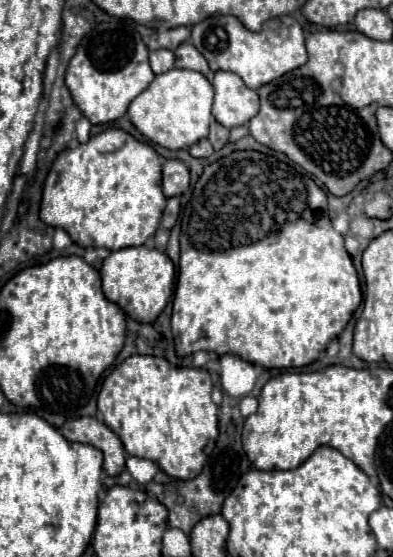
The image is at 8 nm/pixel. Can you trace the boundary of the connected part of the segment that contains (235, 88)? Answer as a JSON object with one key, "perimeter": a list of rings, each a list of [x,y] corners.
{"perimeter":[[[217,71],[213,77],[213,117],[227,129],[247,123],[259,111],[259,97],[243,79],[231,71]]]}

